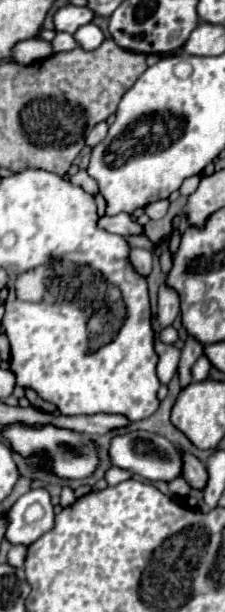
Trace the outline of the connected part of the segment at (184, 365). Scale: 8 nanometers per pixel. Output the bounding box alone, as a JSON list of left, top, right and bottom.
[178,338,204,388]

